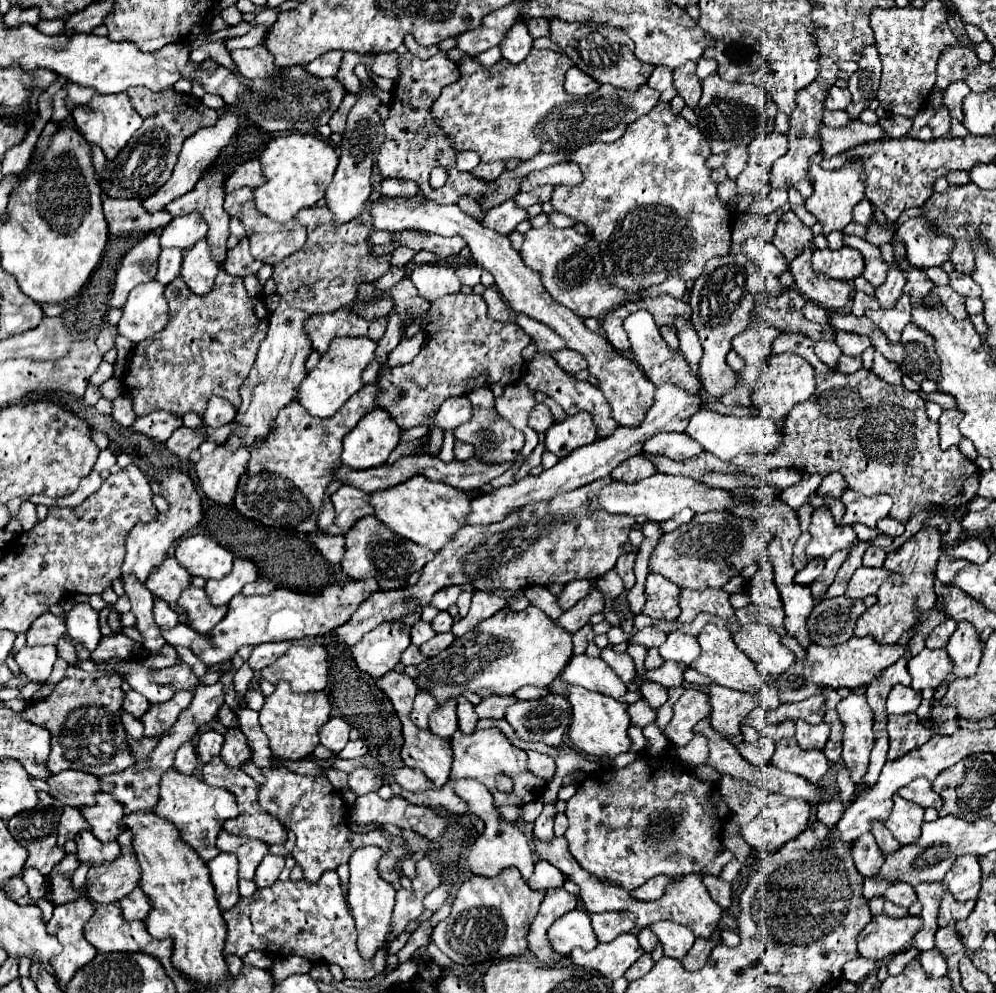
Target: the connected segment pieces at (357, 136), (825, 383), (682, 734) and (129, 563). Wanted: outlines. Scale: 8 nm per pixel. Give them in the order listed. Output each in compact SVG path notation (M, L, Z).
M362 83L362 91L358 95L356 105L352 107L350 115L348 115L348 125L346 131L342 135L342 155L340 155L340 165L334 173L332 183L326 189L326 207L330 209L334 223L336 225L344 225L350 219L358 217L368 203L368 195L372 191L370 185L370 175L372 175L372 161L374 161L374 153L380 147L380 141L384 141L384 129L382 129L382 121L376 113L376 107L380 105L380 99L374 97L370 93L370 89L366 89L366 85Z
M780 335L776 343L772 343L772 353L792 351L800 357L804 357L816 371L816 391L812 397L808 397L804 403L796 405L784 423L784 431L788 433L788 441L776 449L776 453L770 453L768 457L762 457L762 461L768 467L790 467L798 473L822 473L828 475L832 471L842 473L848 487L862 495L878 495L888 493L894 499L890 515L898 521L908 521L908 515L914 507L922 505L938 505L940 509L960 509L964 507L974 495L976 485L980 477L980 469L966 459L960 449L948 449L942 451L938 447L938 423L930 421L926 415L926 407L922 407L922 397L916 393L908 393L902 385L888 385L876 373L870 369L860 369L852 375L840 373L834 369L828 369L816 353L814 353L814 341L808 341L806 337L784 337Z
M686 689L672 709L674 709L674 717L662 731L668 739L670 749L686 745L688 739L692 739L694 725L704 717L710 717L712 713L708 695L698 689Z
M166 469L158 473L158 483L162 487L162 495L164 499L170 503L170 511L168 513L158 513L156 521L152 523L140 523L136 525L126 539L126 557L122 561L122 579L126 581L128 577L138 577L138 581L146 581L150 577L150 573L160 565L160 561L164 559L164 553L168 553L168 549L172 547L172 543L186 535L188 531L192 531L200 519L202 519L202 499L192 483L192 479L188 477L188 473L180 471L180 469Z

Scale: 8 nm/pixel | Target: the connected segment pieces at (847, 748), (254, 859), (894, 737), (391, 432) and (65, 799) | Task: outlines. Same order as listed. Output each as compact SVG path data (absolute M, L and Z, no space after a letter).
M850 693L838 705L840 719L844 719L844 737L842 737L842 759L850 771L850 777L856 785L862 785L864 773L868 771L870 751L874 745L872 731L872 709L866 703L864 695Z
M224 829L218 833L216 847L220 851L228 851L238 857L238 861L240 861L238 877L240 879L252 879L256 873L256 867L260 865L260 861L268 853L268 845L264 841L252 839L246 835L232 835Z
M916 713L908 715L888 715L888 735L890 751L888 759L898 759L912 749L918 749L930 739L930 729L920 723Z
M378 407L344 437L342 463L356 471L384 465L398 443L400 427L388 417L388 411Z
M64 771L56 773L48 779L50 785L50 795L60 799L64 805L72 807L86 807L96 803L96 795L102 791L100 789L100 779L96 775L84 773L84 771Z

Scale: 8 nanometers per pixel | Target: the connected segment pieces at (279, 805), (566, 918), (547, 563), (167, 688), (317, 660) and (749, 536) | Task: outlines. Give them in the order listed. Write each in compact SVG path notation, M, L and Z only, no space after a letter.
M262 767L260 771L264 775L264 783L258 785L258 801L268 813L276 815L280 823L296 835L296 847L292 851L292 857L304 869L306 881L316 883L324 871L336 869L340 863L348 863L350 853L364 845L378 845L386 851L386 857L382 857L380 861L380 875L390 883L398 881L394 865L402 855L406 855L404 849L400 849L398 837L392 837L384 829L374 829L364 835L352 833L348 807L342 803L342 797L334 787L332 797L326 797L324 789L320 789L320 781L312 781L312 777L292 773L286 767Z
M574 909L562 915L550 929L548 929L548 939L550 947L558 955L570 955L574 947L582 947L586 951L594 949L598 943L592 927L590 927L590 917L586 911Z
M584 485L580 489L562 493L560 497L554 497L550 501L538 501L534 505L524 505L520 511L512 511L500 523L466 525L464 529L460 529L460 533L456 533L456 541L452 541L452 545L446 545L444 549L440 549L440 553L436 553L434 559L430 563L426 563L424 573L422 573L422 577L416 585L404 587L404 589L374 593L364 603L360 603L360 607L356 609L356 613L352 615L352 619L348 623L338 627L338 633L330 635L328 639L322 637L320 641L328 643L328 641L338 639L346 645L354 645L356 641L360 641L360 637L364 633L374 629L378 623L396 621L416 607L430 605L434 593L440 591L442 587L450 587L450 585L466 585L468 583L468 585L474 585L476 589L486 589L486 591L488 589L516 591L518 587L526 589L526 587L532 587L532 585L548 585L548 583L564 585L564 583L570 583L574 579L598 579L598 577L602 577L604 573L608 573L616 565L616 559L628 549L628 545L630 545L628 533L632 531L636 519L632 515L588 513L588 509L586 509L588 493L590 493L590 485Z
M130 659L130 661L120 661L120 669L112 669L108 661L98 661L96 669L98 671L108 671L108 673L120 673L126 683L138 693L142 693L150 703L162 703L168 701L176 691L180 689L196 689L202 681L194 675L192 667L186 663L168 667L168 669L148 669L146 665Z
M290 645L272 665L262 669L262 677L276 685L280 679L292 683L292 691L322 691L328 683L328 661L322 645Z
M728 511L696 513L688 525L672 533L664 533L650 555L650 569L662 573L670 581L688 589L722 587L732 573L740 573L750 563L756 563L772 541L772 533L758 527L754 521L736 517Z

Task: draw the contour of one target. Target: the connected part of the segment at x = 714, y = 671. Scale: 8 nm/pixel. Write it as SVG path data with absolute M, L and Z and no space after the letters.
M708 623L702 629L702 633L698 635L698 643L702 647L702 653L696 661L692 661L690 667L696 669L698 673L710 677L714 683L736 689L736 691L748 691L748 693L758 693L766 685L760 679L754 663L748 659L748 655L736 647L728 629L719 628L714 623Z

